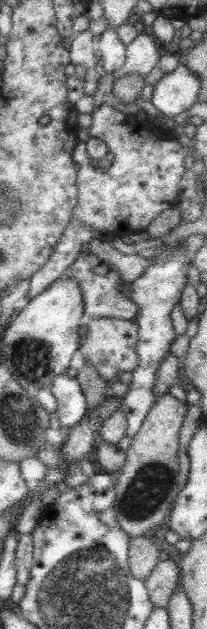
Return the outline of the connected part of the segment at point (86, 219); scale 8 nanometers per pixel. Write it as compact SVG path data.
M110 103L91 113L90 135L106 144L114 162L106 170L94 168L86 152L87 142L78 142L73 161L80 165L77 171L78 203L73 219L54 247L48 261L30 277L29 292L24 302L42 294L56 280L65 278L66 268L72 266L84 250L84 244L94 239L112 240L136 231L146 231L159 214L177 207L181 198L180 181L189 165L190 150L182 147L174 137L162 139L159 122L152 117L138 120L137 115L126 115Z

